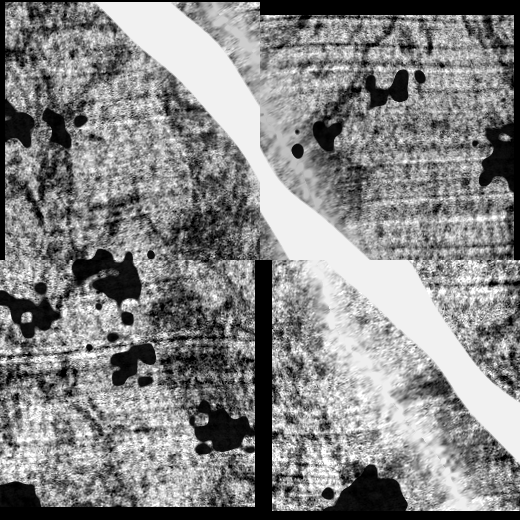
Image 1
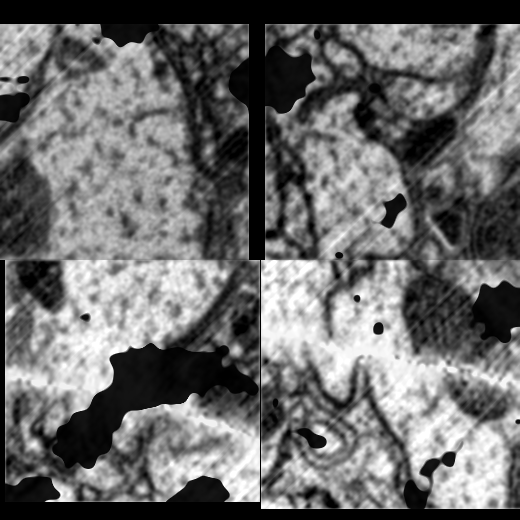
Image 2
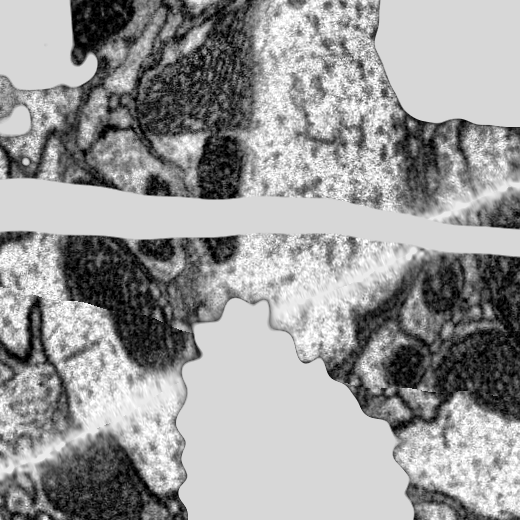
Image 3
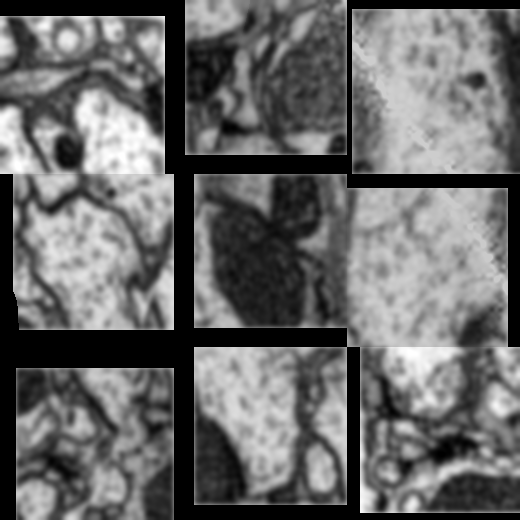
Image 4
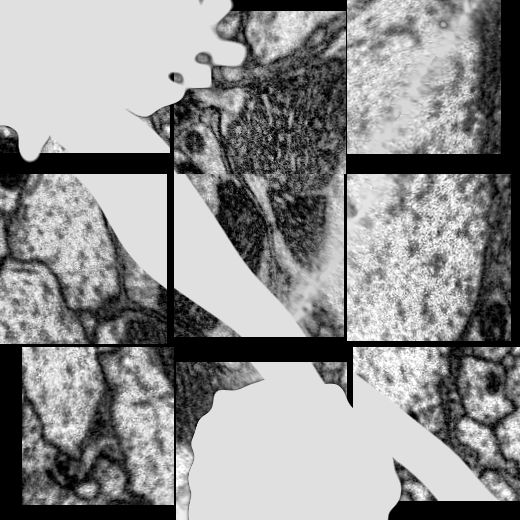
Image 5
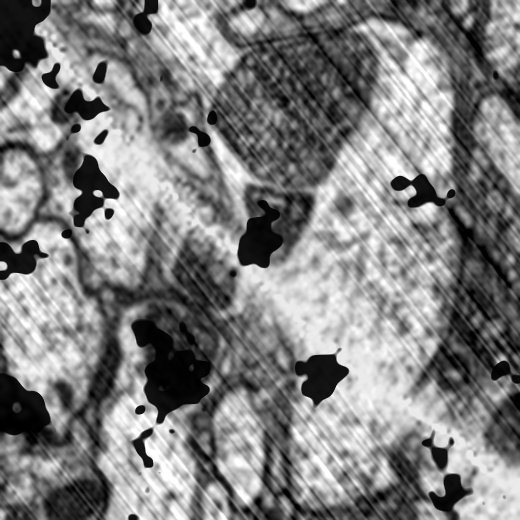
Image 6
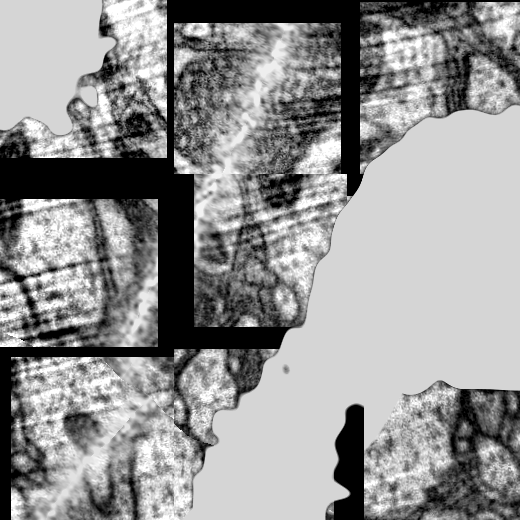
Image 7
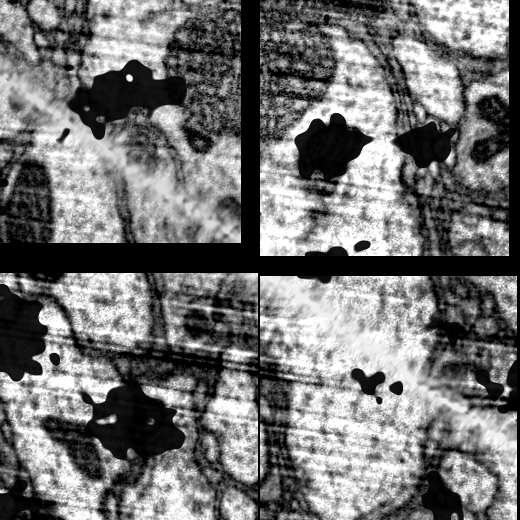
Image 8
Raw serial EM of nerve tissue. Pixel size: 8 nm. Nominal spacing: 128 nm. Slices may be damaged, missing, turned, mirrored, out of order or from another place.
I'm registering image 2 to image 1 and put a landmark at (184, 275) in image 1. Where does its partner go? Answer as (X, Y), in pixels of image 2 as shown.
(430, 264)

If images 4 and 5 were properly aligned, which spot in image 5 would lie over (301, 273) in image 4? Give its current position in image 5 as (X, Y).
(218, 382)

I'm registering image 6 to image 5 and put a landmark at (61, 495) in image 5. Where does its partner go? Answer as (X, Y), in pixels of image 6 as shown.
(33, 451)

